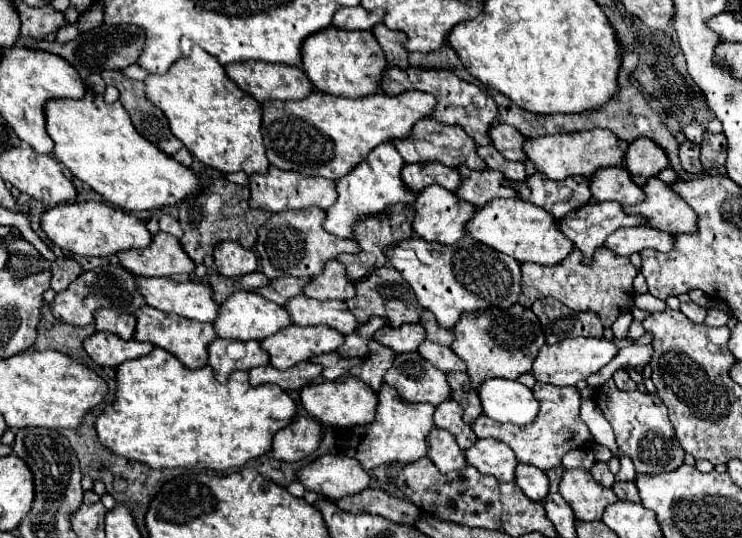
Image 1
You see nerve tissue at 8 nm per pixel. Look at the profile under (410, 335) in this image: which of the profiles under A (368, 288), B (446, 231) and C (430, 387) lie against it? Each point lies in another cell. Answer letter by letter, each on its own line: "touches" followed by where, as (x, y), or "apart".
A: touches (403, 324)
B: apart
C: touches (407, 351)

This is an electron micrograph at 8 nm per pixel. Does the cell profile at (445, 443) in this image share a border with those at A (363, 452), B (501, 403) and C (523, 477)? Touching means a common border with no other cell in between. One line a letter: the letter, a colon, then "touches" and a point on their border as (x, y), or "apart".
A: touches (428, 441)
B: apart
C: apart

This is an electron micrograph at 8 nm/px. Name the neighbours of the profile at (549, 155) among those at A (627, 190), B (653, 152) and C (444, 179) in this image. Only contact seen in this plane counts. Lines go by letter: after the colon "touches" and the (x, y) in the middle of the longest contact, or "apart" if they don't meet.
A: touches (606, 167)
B: touches (625, 155)
C: apart

